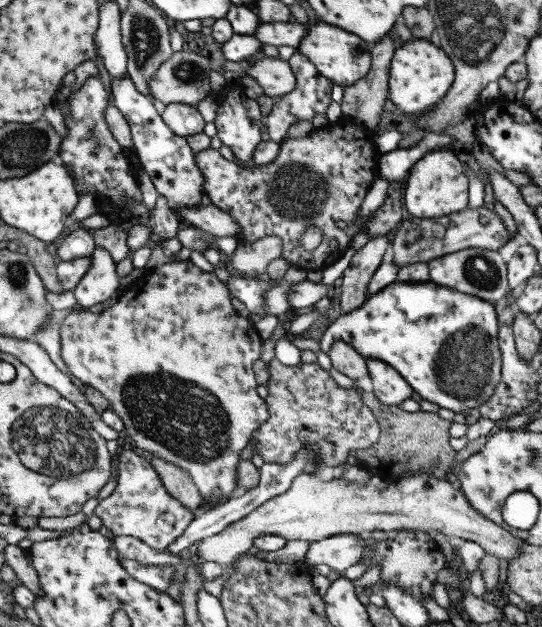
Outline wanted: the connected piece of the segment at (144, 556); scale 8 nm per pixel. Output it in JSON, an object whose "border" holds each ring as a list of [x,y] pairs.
{"border":[[[113,536],[111,540],[117,557],[126,558],[126,560],[136,560],[136,562],[144,566],[167,566],[167,564],[171,564],[171,566],[177,567],[181,562],[179,557],[167,557],[150,549],[146,544],[133,537]]]}

